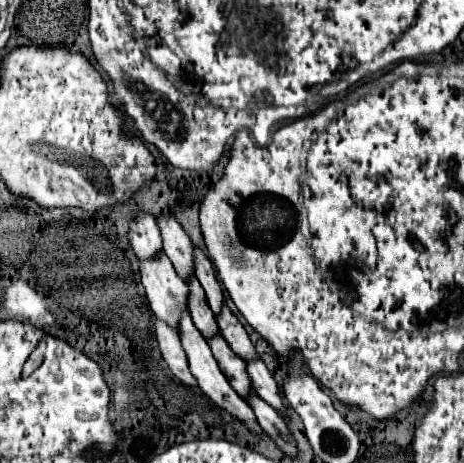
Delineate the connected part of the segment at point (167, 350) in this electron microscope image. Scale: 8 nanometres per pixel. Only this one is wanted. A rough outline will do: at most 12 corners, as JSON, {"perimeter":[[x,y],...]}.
{"perimeter":[[155,319],[163,361],[183,383],[195,385],[177,331]]}

